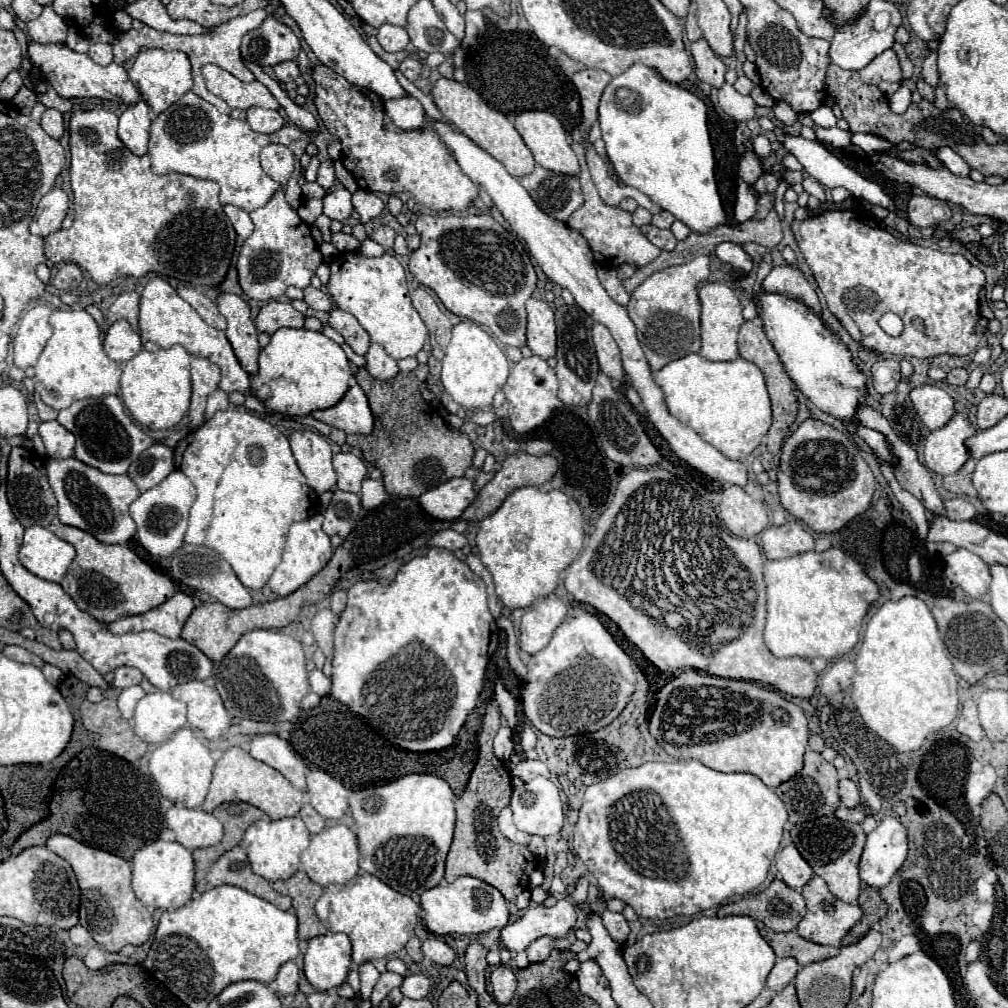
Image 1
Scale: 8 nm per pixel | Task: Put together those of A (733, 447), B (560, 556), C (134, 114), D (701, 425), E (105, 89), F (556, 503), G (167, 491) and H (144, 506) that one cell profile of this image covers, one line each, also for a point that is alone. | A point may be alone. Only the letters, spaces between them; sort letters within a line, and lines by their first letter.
A D
B F
C
E
G H

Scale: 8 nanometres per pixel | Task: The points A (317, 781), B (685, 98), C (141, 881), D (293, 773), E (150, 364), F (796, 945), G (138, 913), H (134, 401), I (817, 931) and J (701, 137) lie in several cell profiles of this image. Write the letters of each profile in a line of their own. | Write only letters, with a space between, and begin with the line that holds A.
A
B J
C
D
E H
F
G
I

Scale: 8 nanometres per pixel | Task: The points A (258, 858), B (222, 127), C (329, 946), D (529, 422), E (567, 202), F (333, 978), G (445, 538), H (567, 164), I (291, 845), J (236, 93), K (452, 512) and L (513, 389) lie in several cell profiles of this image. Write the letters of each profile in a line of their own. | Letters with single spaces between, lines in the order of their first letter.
A I
B
C F
D L
E
G
H
J
K

